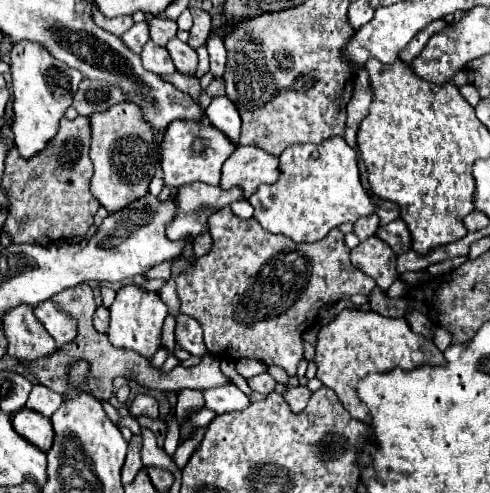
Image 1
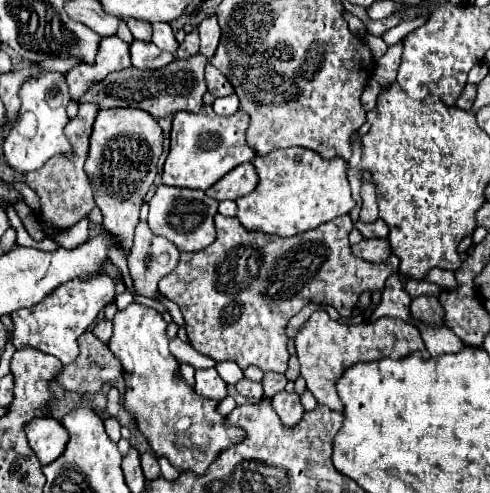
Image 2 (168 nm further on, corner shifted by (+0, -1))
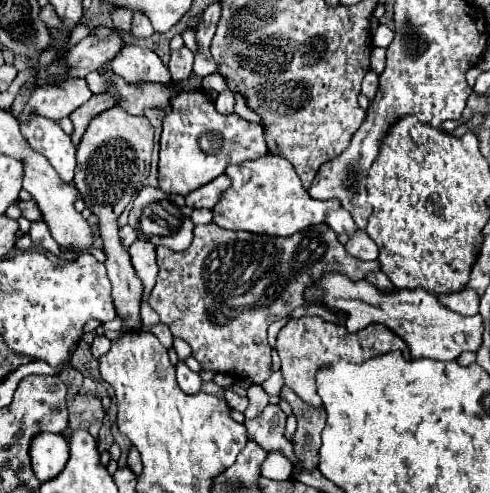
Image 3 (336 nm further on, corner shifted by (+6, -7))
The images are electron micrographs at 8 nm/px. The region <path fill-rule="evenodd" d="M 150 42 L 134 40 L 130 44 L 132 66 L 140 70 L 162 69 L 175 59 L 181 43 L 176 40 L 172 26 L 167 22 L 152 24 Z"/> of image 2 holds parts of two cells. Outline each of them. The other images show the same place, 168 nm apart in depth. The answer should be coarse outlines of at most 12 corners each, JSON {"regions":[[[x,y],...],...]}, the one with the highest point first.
{"regions":[[[170,23],[152,27],[152,43],[176,56],[181,43]],[[155,43],[130,44],[132,66],[140,70],[162,69],[175,55]]]}

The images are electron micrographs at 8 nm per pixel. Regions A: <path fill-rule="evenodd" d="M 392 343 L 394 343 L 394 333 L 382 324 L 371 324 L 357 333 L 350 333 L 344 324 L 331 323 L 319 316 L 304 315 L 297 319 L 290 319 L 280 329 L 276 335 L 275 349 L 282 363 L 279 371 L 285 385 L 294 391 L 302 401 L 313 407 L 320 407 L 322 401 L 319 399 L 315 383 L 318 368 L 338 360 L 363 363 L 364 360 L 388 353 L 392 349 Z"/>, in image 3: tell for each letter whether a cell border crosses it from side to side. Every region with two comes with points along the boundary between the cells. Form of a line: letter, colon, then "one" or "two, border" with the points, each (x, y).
A: one

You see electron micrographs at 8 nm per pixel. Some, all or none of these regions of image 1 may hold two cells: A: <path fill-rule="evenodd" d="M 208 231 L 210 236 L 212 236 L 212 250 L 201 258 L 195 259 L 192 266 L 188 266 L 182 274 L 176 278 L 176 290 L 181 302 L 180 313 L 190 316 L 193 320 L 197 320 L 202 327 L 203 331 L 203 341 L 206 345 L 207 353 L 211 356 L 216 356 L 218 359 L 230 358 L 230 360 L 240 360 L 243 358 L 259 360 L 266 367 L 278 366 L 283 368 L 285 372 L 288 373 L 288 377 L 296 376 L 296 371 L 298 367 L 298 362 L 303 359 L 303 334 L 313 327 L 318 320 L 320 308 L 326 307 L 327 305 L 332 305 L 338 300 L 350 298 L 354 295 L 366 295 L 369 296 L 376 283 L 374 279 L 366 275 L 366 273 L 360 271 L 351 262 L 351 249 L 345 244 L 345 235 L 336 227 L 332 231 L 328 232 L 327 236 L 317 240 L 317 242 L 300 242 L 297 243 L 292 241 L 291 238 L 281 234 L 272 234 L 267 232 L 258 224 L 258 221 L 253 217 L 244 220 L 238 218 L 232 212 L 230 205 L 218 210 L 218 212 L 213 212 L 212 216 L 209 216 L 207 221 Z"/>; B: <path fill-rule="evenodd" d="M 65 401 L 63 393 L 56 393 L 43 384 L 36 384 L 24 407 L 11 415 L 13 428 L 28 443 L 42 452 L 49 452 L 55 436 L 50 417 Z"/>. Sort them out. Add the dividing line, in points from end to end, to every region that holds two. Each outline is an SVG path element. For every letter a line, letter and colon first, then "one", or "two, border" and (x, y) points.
A: one
B: two, border (23, 407), (33, 409), (49, 417)

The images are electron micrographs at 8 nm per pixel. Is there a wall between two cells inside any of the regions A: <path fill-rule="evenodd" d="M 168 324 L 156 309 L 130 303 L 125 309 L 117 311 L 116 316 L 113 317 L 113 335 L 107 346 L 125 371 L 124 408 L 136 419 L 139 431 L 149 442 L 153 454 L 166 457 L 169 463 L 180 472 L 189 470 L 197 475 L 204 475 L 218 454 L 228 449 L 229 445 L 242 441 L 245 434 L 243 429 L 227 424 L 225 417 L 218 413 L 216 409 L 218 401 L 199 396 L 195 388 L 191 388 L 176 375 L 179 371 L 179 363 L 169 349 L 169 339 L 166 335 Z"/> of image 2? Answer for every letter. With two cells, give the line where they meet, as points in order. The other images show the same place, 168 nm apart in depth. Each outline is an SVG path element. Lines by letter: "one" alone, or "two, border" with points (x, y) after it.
A: one

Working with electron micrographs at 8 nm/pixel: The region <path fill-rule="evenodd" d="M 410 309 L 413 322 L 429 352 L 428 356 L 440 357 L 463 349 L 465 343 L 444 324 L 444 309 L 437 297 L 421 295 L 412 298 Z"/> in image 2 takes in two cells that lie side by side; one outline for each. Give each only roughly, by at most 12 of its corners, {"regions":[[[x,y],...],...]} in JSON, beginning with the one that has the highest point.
{"regions":[[[437,297],[412,298],[413,322],[444,324],[444,309]],[[414,323],[428,356],[456,353],[465,343],[446,324]]]}

